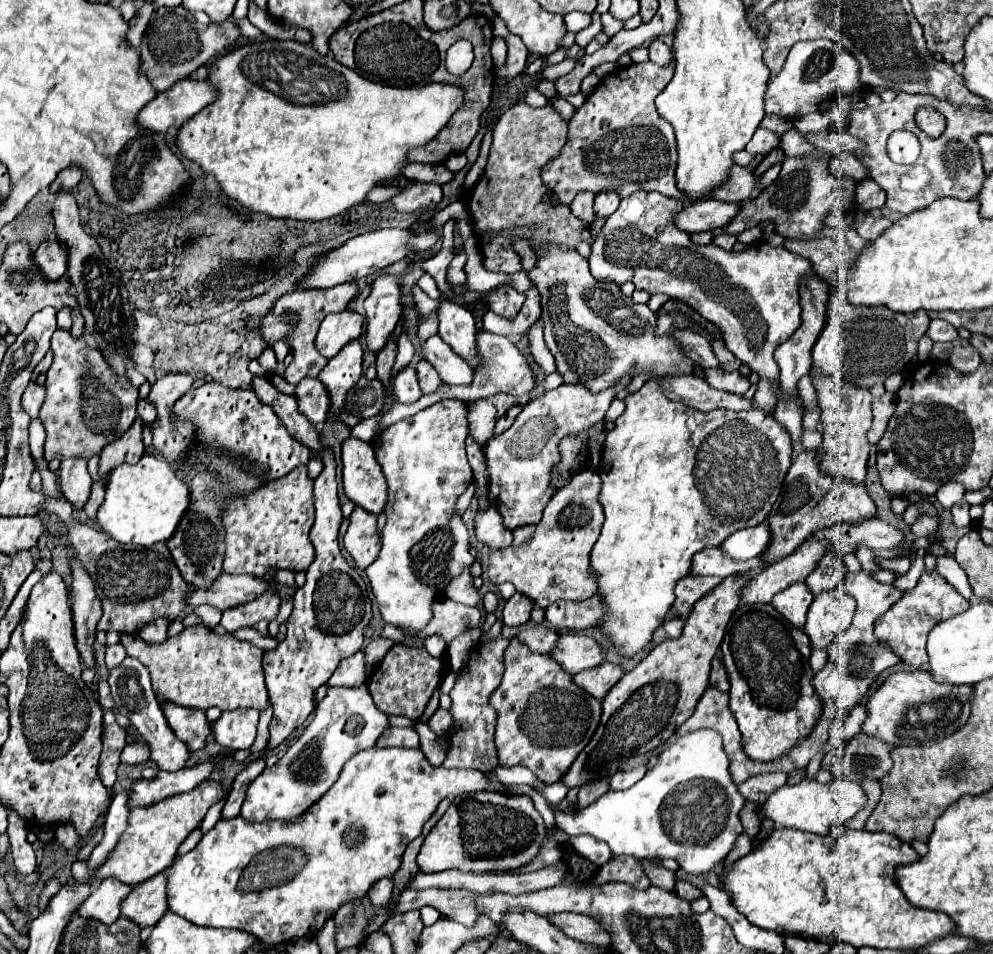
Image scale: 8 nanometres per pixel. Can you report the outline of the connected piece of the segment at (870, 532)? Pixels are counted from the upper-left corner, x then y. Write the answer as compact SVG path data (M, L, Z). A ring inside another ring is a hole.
M868 519L866 523L856 525L838 523L818 531L816 537L826 539L828 541L826 549L834 549L838 559L842 559L844 555L852 553L856 547L862 545L876 551L876 549L892 549L900 541L904 541L904 535L898 529L880 519Z

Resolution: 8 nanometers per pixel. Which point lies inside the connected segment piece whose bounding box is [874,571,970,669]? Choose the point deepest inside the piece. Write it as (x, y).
(904, 627)

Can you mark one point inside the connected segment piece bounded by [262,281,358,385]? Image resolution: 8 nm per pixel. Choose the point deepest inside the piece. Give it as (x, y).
(296, 317)

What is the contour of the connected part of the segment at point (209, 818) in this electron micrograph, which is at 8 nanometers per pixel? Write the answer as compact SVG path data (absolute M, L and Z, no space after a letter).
M222 803L210 807L210 811L206 813L206 817L202 821L202 833L208 833L220 819L222 819Z

